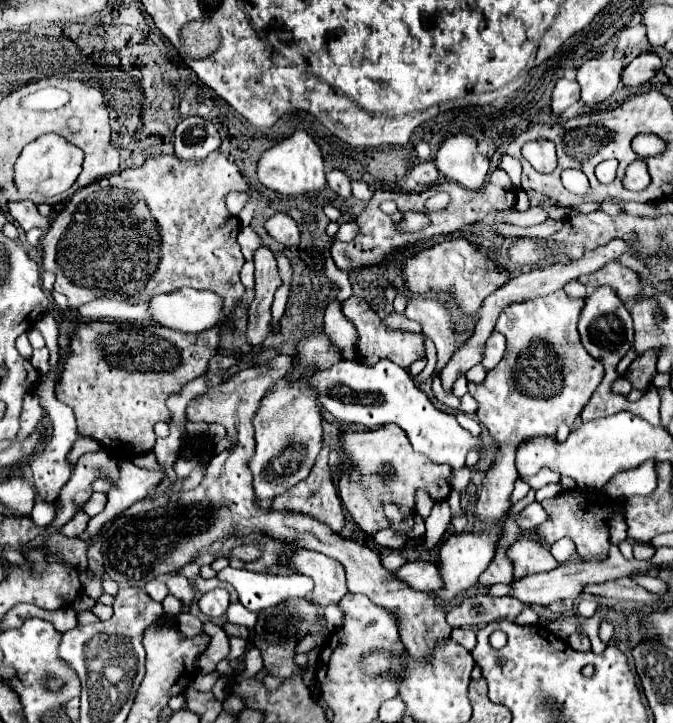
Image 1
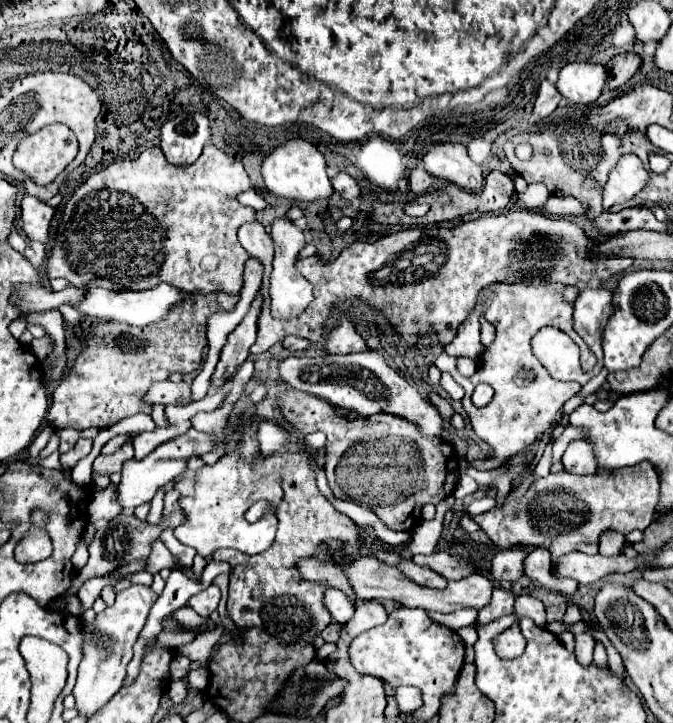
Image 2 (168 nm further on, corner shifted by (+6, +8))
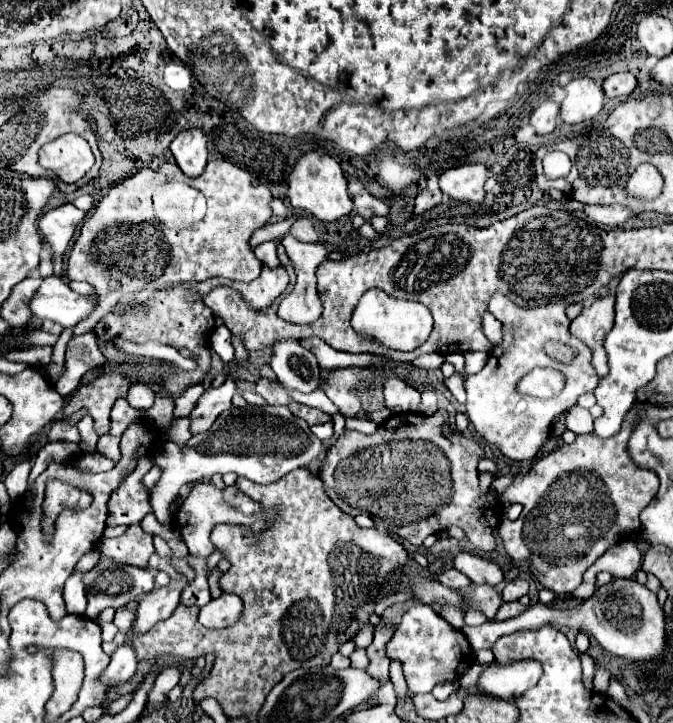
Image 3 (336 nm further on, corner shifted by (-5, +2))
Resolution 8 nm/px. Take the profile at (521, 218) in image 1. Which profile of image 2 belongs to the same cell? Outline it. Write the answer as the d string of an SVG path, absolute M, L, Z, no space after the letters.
M549 196L549 200L541 206L541 212L547 216L581 216L585 214L585 204L571 196Z

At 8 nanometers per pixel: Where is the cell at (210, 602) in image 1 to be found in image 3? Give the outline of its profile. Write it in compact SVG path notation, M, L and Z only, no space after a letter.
M222 594L216 600L210 600L202 610L200 610L200 622L206 628L212 630L222 630L232 626L234 622L238 622L240 614L244 610L242 598L236 594Z

